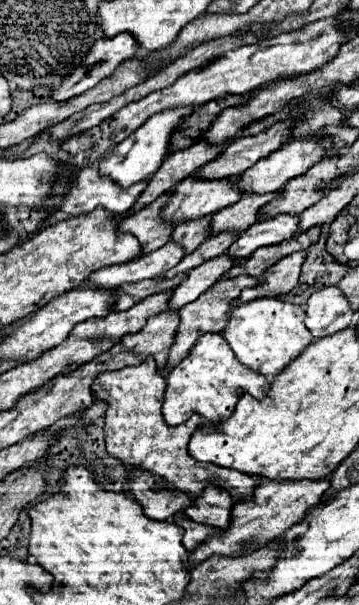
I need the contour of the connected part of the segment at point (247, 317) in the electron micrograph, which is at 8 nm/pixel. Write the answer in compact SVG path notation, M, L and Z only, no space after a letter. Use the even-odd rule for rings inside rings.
M258 298L236 306L224 330L224 338L244 366L264 374L268 380L282 372L308 344L314 342L304 326L304 308L280 298Z

